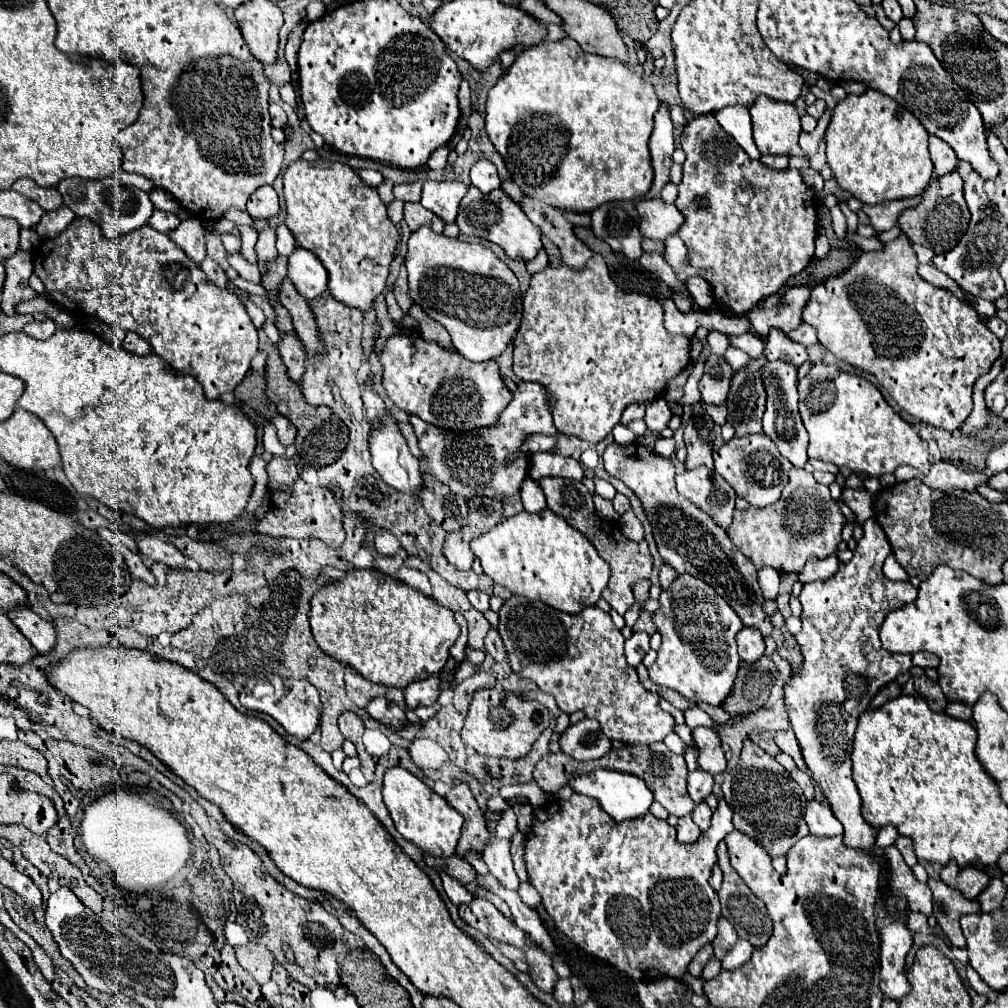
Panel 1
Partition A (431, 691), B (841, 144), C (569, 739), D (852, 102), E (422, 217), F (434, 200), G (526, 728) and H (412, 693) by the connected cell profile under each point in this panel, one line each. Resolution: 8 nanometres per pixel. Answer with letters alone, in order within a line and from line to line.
A H
B D
C
E
F
G

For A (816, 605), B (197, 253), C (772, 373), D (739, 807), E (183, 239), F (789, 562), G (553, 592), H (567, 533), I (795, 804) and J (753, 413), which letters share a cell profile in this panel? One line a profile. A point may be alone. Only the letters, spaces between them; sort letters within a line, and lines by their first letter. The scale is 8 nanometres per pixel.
A
B E
C
D I
F
G H
J

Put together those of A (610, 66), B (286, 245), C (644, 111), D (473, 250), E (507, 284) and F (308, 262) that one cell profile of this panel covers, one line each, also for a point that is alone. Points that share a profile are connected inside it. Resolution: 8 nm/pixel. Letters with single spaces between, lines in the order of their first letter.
A C
B
D E
F

